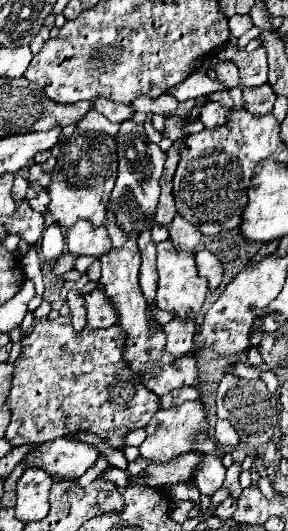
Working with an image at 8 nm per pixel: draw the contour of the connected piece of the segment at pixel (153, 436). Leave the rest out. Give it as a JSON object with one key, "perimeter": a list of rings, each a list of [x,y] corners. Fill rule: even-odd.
{"perimeter":[[[187,401],[181,407],[173,409],[159,409],[153,419],[145,427],[147,439],[139,445],[139,457],[147,461],[167,461],[175,455],[183,455],[191,451],[198,451],[204,454],[216,454],[221,459],[225,453],[215,442],[207,435],[209,423],[207,423],[207,413],[205,405],[199,401]]]}

